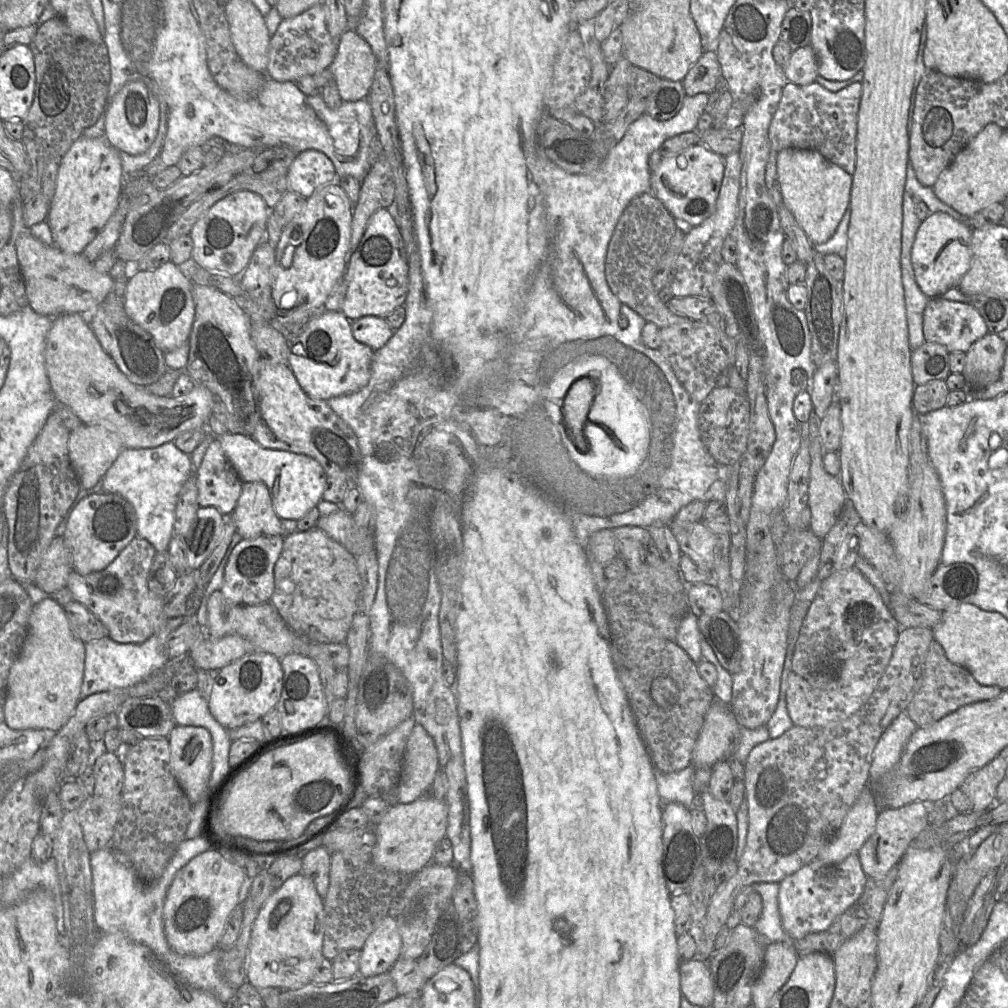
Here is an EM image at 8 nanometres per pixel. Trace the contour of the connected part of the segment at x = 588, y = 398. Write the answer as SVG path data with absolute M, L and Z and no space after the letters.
M582 377L573 383L564 399L563 423L568 436L576 446L583 440L583 426L596 391L595 381L590 377Z

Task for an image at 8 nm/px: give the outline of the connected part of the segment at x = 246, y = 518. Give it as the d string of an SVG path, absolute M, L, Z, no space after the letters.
M246 482L232 514L228 516L242 538L289 533L282 519L276 514L269 489L263 482Z

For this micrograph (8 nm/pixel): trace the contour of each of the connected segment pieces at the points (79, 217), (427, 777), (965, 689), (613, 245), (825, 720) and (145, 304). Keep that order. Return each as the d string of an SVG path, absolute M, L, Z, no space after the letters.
M81 137L62 158L46 222L54 245L69 254L82 254L118 207L125 178L119 151L103 138Z
M416 723L406 745L398 803L411 803L421 798L424 790L434 782L439 769L435 742L426 729Z
M933 640L924 662L920 688L908 703L906 713L917 727L927 727L965 705L992 700L1002 692L998 686L977 682L966 668L949 660L941 644Z
M645 192L633 198L623 211L615 226L606 254L605 276L612 293L619 299L621 304L626 304L643 317L646 322L655 324L659 329L693 322L689 318L679 316L673 312L659 298L658 292L655 290L652 282L657 264L661 256L669 248L675 231L676 219L651 192Z
M856 568L837 571L822 580L820 590L800 629L789 669L786 702L794 725L826 727L840 723L858 712L882 678L900 629L889 604Z
M171 260L156 270L134 271L128 281L124 311L152 336L163 353L179 348L189 337L195 318L193 285Z

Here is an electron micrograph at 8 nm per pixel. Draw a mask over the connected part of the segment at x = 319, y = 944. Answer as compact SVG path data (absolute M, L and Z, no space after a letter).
M302 872L288 878L262 904L249 945L247 980L259 990L295 989L311 982L323 957L324 898Z

